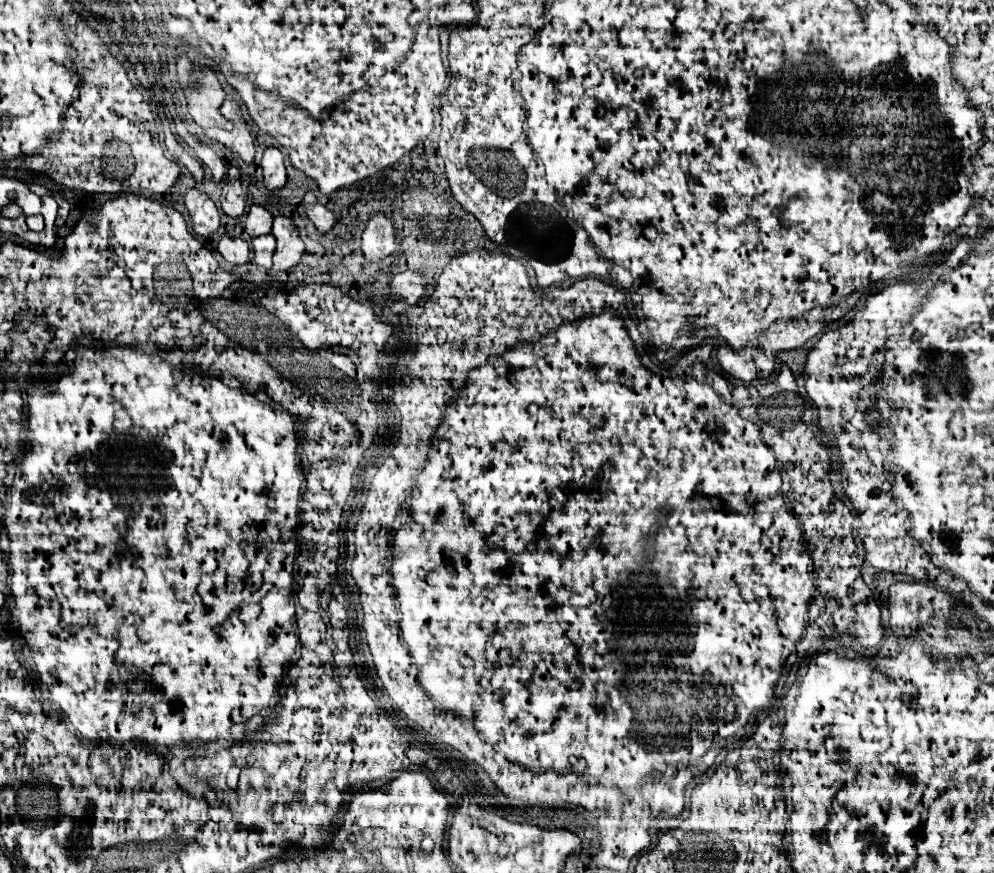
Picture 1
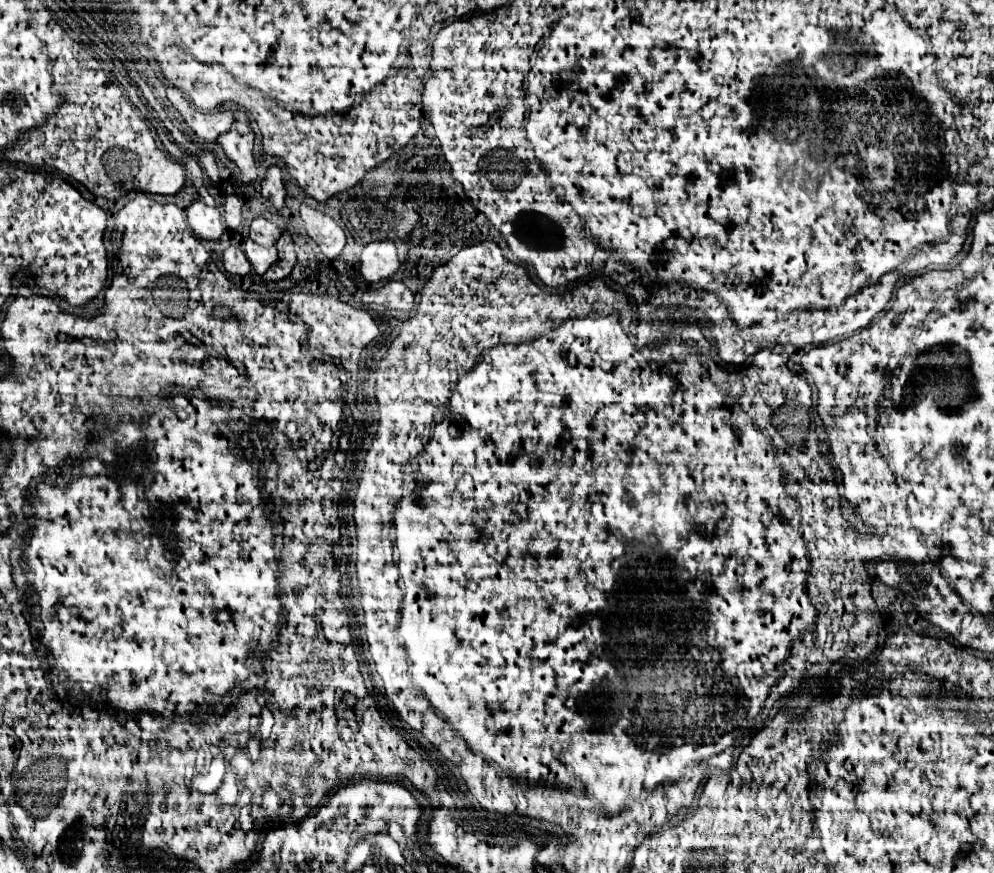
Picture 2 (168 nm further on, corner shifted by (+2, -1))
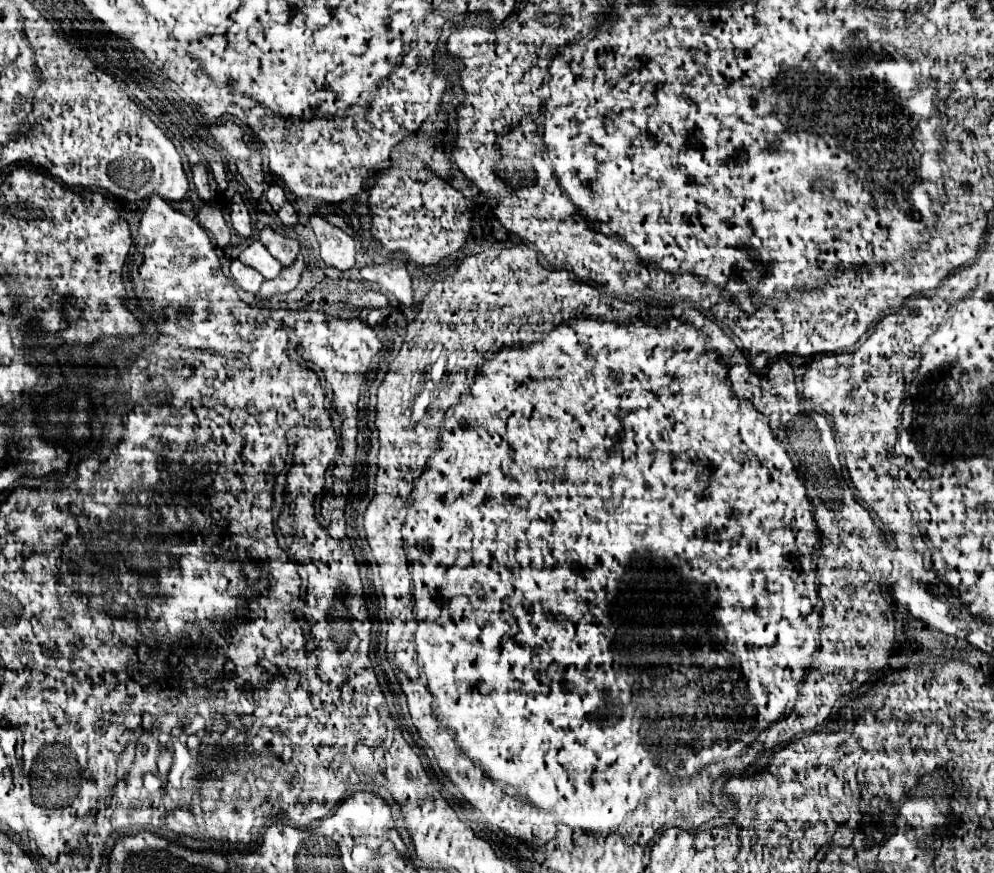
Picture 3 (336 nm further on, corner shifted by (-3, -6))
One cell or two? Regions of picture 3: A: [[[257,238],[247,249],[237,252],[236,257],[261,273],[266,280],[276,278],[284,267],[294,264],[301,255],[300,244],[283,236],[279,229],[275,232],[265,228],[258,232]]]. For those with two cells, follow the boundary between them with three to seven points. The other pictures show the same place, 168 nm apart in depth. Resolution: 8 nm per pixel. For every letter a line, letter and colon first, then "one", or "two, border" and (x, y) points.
A: two, border (259, 239), (260, 243), (284, 266)

